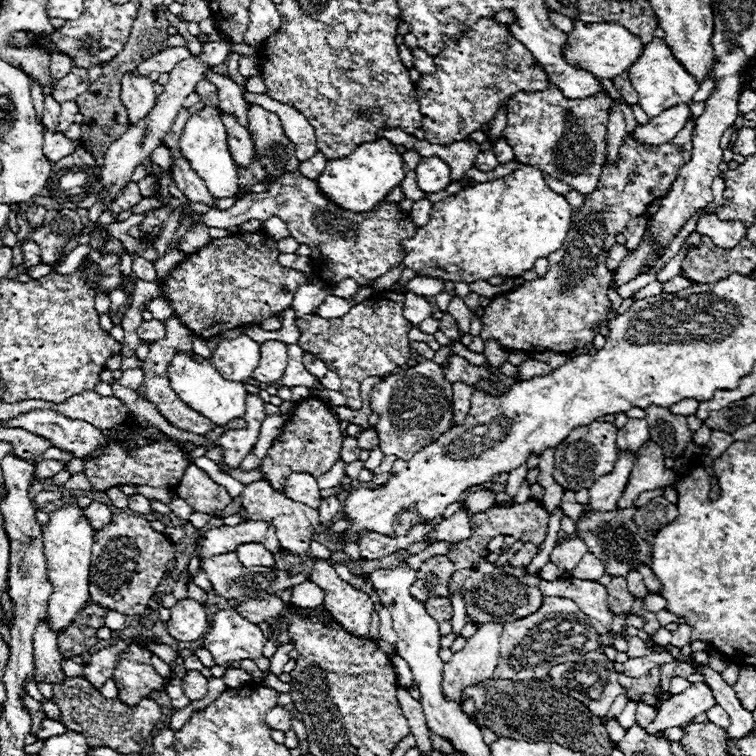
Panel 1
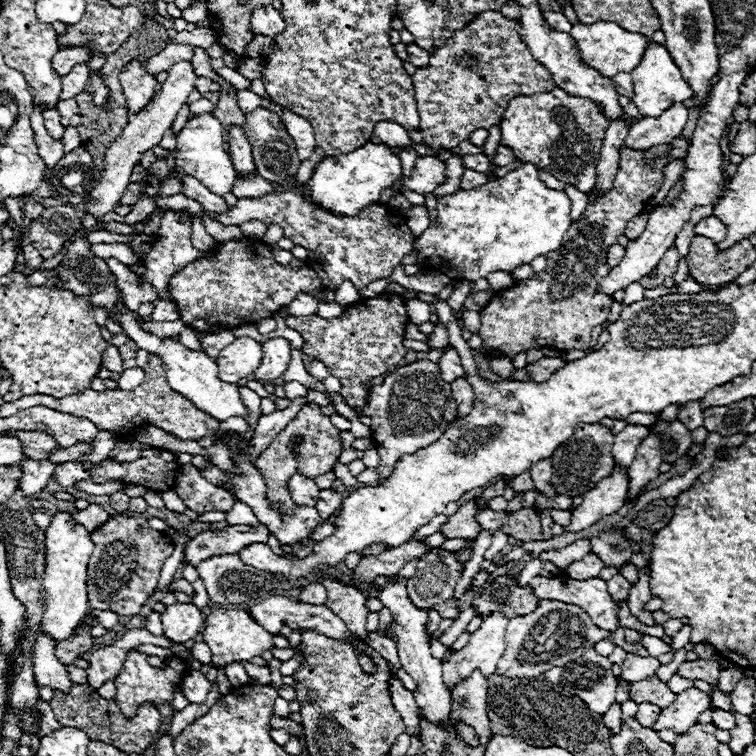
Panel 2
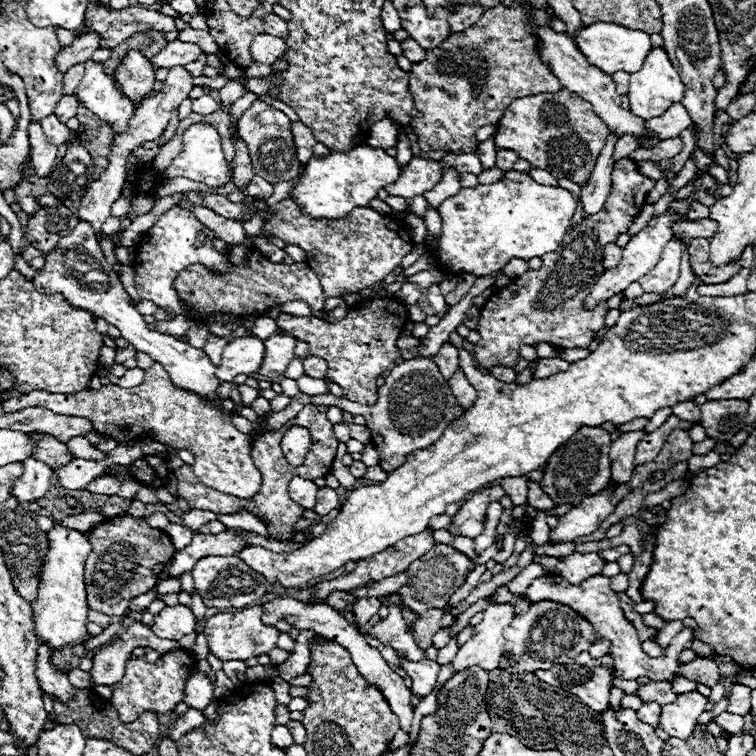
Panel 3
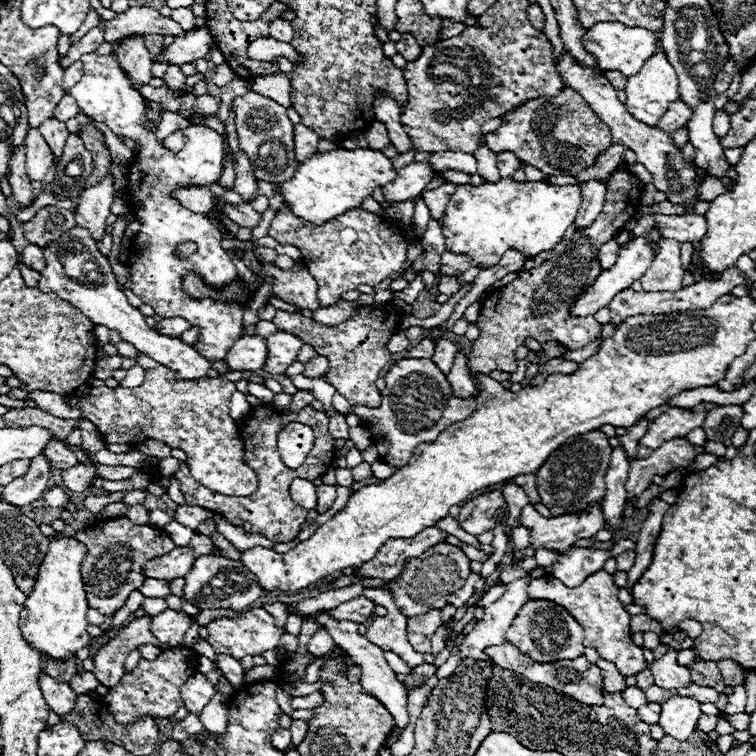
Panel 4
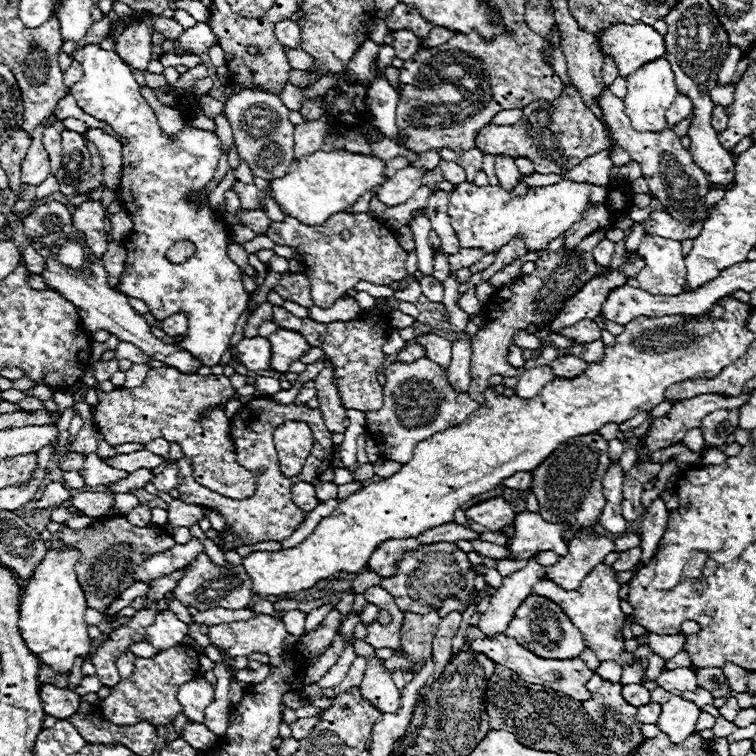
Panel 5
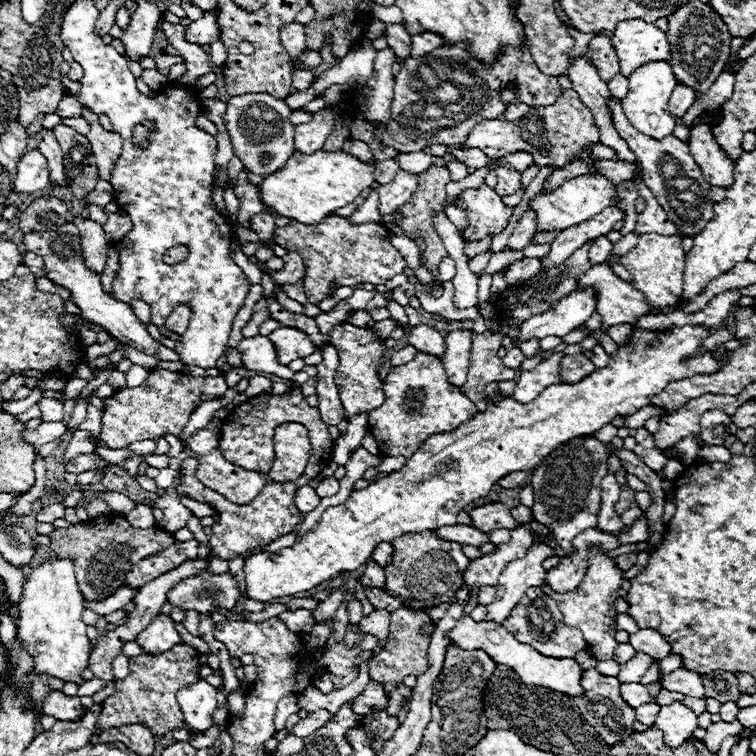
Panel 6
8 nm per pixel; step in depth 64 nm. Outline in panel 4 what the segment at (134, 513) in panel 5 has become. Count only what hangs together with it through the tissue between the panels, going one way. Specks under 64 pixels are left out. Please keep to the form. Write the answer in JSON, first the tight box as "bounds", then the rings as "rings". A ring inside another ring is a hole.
{"bounds":[126,504,148,524],"rings":[[[136,504],[136,506],[130,506],[126,516],[134,522],[134,524],[148,524],[148,510],[142,506],[142,504]]]}

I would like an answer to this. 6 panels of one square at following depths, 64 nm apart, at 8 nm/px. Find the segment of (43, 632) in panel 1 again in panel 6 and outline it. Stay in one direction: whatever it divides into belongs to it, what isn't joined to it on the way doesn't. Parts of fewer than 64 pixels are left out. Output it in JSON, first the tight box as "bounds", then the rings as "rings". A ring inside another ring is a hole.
{"bounds":[42,690,82,720],"rings":[[[52,690],[48,692],[44,704],[42,704],[42,712],[46,716],[54,716],[56,720],[76,720],[82,716],[82,704],[78,696],[66,696],[60,690]]]}

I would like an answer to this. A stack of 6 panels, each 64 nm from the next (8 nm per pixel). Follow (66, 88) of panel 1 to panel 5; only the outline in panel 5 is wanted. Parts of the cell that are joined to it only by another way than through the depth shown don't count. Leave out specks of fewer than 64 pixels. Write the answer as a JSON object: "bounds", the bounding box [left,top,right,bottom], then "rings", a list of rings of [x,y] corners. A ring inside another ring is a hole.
{"bounds":[64,60,82,88],"rings":[[[72,60],[72,66],[64,72],[64,84],[70,88],[70,86],[74,86],[80,78],[82,78],[82,64],[76,62],[76,60]]]}

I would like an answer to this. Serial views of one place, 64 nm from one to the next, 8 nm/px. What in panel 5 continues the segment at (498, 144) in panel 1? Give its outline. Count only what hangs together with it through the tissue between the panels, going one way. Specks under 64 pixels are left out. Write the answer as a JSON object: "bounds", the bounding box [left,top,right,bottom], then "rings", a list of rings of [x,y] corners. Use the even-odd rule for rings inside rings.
{"bounds":[496,156,520,190],"rings":[[[496,156],[496,176],[498,176],[502,188],[510,190],[518,184],[520,172],[518,172],[512,156]]]}

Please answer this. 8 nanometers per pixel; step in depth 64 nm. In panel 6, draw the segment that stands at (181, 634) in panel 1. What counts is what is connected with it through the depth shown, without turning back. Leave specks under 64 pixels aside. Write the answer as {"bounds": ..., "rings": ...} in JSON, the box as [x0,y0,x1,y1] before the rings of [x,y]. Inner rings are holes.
{"bounds":[136,614,182,654],"rings":[[[158,614],[152,624],[148,624],[144,632],[140,632],[140,638],[136,638],[136,642],[150,654],[160,654],[176,644],[182,644],[182,638],[176,630],[176,622],[168,614]]]}

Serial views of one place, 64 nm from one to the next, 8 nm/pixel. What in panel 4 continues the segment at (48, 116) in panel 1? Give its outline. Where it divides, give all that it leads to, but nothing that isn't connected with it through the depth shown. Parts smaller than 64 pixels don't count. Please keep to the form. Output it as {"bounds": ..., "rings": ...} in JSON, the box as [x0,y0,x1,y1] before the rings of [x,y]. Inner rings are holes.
{"bounds":[40,118,68,160],"rings":[[[48,118],[40,124],[40,134],[44,136],[44,140],[48,142],[48,146],[52,148],[54,152],[54,160],[58,160],[62,156],[62,148],[66,144],[66,138],[68,138],[68,130],[62,122],[58,122],[56,118]]]}

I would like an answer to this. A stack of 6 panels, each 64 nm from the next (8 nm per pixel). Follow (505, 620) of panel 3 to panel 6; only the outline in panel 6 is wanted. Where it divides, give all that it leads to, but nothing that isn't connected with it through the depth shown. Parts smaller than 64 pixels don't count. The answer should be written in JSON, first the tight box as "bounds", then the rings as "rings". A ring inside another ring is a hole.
{"bounds":[484,544,554,624],"rings":[[[542,544],[530,548],[530,552],[524,558],[510,562],[500,576],[500,582],[496,586],[496,598],[488,606],[488,614],[484,620],[504,624],[512,608],[524,598],[524,592],[530,586],[544,584],[546,570],[542,568],[542,560],[550,554],[554,554],[554,550]]]}

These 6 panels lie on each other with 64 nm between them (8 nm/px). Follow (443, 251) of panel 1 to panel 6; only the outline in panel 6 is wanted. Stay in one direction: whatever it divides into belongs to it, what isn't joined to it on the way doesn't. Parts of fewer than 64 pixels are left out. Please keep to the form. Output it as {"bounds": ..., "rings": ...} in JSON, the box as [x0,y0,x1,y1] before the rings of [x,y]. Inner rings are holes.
{"bounds":[454,176,616,244],"rings":[[[578,176],[566,180],[562,186],[554,188],[552,192],[538,192],[528,206],[536,214],[536,234],[538,234],[538,232],[552,232],[576,226],[588,220],[590,216],[602,212],[604,208],[614,206],[614,202],[616,202],[616,188],[604,176]],[[490,186],[468,188],[454,200],[454,204],[462,208],[468,220],[468,226],[462,232],[464,244],[480,242],[488,236],[494,238],[504,232],[514,214],[514,208],[508,208]]]}

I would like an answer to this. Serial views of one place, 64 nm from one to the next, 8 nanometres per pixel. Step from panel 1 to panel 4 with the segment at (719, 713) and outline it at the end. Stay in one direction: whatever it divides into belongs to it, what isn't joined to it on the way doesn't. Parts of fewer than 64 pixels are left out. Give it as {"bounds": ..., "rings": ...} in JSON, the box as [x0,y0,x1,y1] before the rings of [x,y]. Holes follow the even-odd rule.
{"bounds":[722,712,750,730],"rings":[[[740,712],[738,716],[722,716],[722,718],[726,718],[734,730],[746,730],[748,722],[750,722],[750,716],[744,712]]]}

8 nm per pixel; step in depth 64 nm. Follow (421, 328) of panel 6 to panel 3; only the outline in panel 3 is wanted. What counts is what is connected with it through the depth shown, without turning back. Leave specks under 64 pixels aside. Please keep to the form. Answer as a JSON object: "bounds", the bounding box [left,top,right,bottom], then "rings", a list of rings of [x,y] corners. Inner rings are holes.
{"bounds":[434,344,460,380],"rings":[[[444,344],[444,346],[440,348],[440,352],[436,354],[434,362],[436,362],[436,366],[440,368],[442,376],[444,376],[446,380],[450,380],[450,378],[452,378],[452,374],[460,368],[458,350],[456,350],[452,344]]]}

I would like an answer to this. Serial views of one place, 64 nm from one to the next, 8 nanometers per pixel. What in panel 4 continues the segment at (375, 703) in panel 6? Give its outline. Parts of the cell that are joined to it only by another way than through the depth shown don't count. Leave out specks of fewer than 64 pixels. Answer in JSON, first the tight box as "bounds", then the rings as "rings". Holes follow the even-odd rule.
{"bounds":[314,610,410,728],"rings":[[[322,610],[318,611],[316,617],[314,618],[319,629],[326,629],[328,633],[332,636],[334,642],[339,645],[350,658],[356,666],[360,666],[362,670],[362,686],[366,692],[374,694],[386,708],[388,712],[394,716],[398,728],[406,728],[410,718],[408,718],[408,708],[406,708],[406,686],[396,678],[396,672],[388,666],[386,658],[384,658],[384,650],[378,648],[378,646],[369,642],[365,636],[358,634],[358,624],[350,622],[350,620],[342,620],[342,622],[333,622],[333,617],[328,613],[328,611]]]}

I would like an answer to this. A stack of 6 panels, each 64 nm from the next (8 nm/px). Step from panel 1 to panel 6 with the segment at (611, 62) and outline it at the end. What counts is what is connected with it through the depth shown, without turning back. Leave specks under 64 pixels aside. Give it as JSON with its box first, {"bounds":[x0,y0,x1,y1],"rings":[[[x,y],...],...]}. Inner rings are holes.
{"bounds":[612,20,670,76],"rings":[[[624,20],[612,30],[612,46],[618,56],[620,74],[630,76],[638,66],[658,60],[670,60],[666,32],[644,20]]]}

